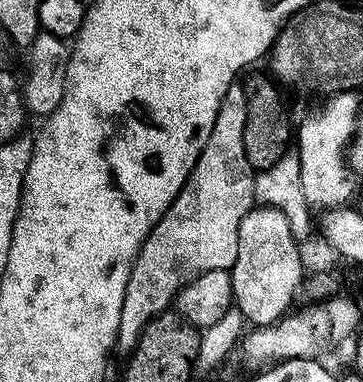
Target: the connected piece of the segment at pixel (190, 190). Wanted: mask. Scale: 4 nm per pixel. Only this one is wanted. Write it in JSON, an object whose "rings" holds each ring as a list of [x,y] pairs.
{"rings":[[[236,82],[229,86],[229,90],[225,90],[225,98],[221,98],[221,110],[217,110],[217,122],[213,122],[213,134],[209,134],[209,142],[205,142],[205,150],[201,150],[201,154],[197,158],[197,162],[193,166],[193,170],[189,174],[189,178],[185,182],[185,186],[181,190],[181,194],[177,194],[177,198],[169,206],[169,210],[165,210],[163,217],[155,223],[153,230],[143,239],[143,244],[139,247],[137,258],[131,267],[129,274],[129,282],[125,286],[125,298],[121,306],[121,322],[119,323],[119,333],[115,336],[115,348],[123,351],[123,354],[129,354],[137,346],[137,342],[141,338],[143,328],[155,316],[161,316],[168,311],[175,303],[175,297],[178,296],[180,290],[193,278],[197,278],[201,274],[205,274],[209,270],[230,270],[237,261],[237,242],[238,227],[241,226],[241,220],[245,218],[248,211],[256,203],[254,196],[254,182],[256,169],[252,168],[249,158],[245,158],[245,126],[247,125],[247,103],[245,102],[245,90],[242,83]]]}

